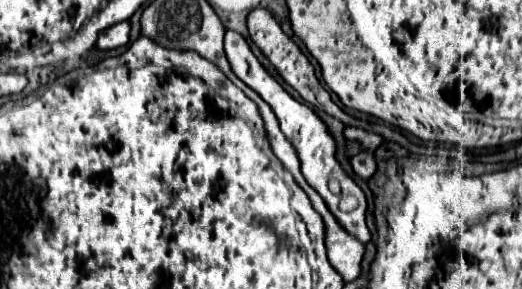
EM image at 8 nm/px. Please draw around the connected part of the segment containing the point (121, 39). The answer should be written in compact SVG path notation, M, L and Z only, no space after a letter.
M124 21L124 23L116 23L112 27L108 27L106 31L100 33L98 41L96 41L96 47L106 51L106 49L116 49L116 47L122 47L128 43L128 33L130 33L130 23Z

